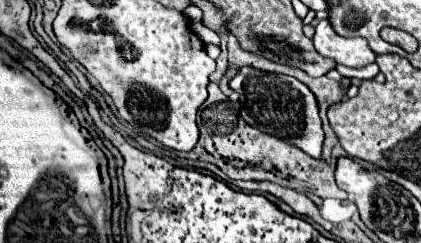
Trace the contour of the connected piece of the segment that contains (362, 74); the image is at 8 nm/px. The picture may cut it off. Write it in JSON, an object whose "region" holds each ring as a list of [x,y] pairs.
{"region":[[[375,62],[361,69],[349,68],[337,64],[335,69],[343,76],[361,80],[372,80],[379,73],[379,67]]]}

